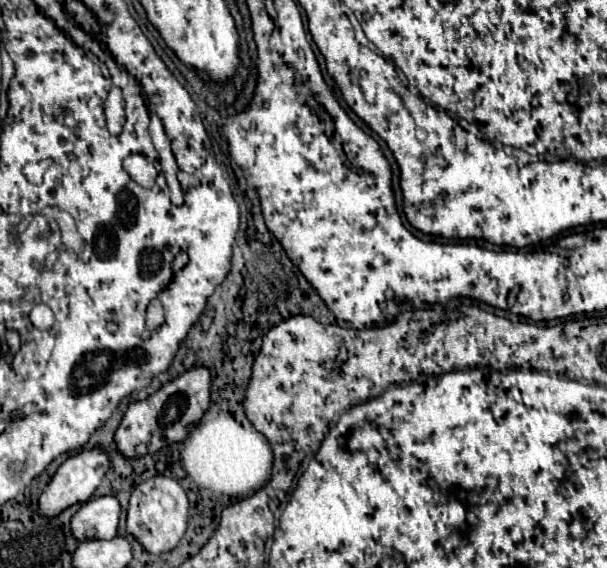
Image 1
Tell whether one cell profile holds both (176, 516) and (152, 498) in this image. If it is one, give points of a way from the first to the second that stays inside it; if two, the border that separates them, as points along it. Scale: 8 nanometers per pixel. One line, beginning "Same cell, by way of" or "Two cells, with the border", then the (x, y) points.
Same cell, by way of (166, 517)

